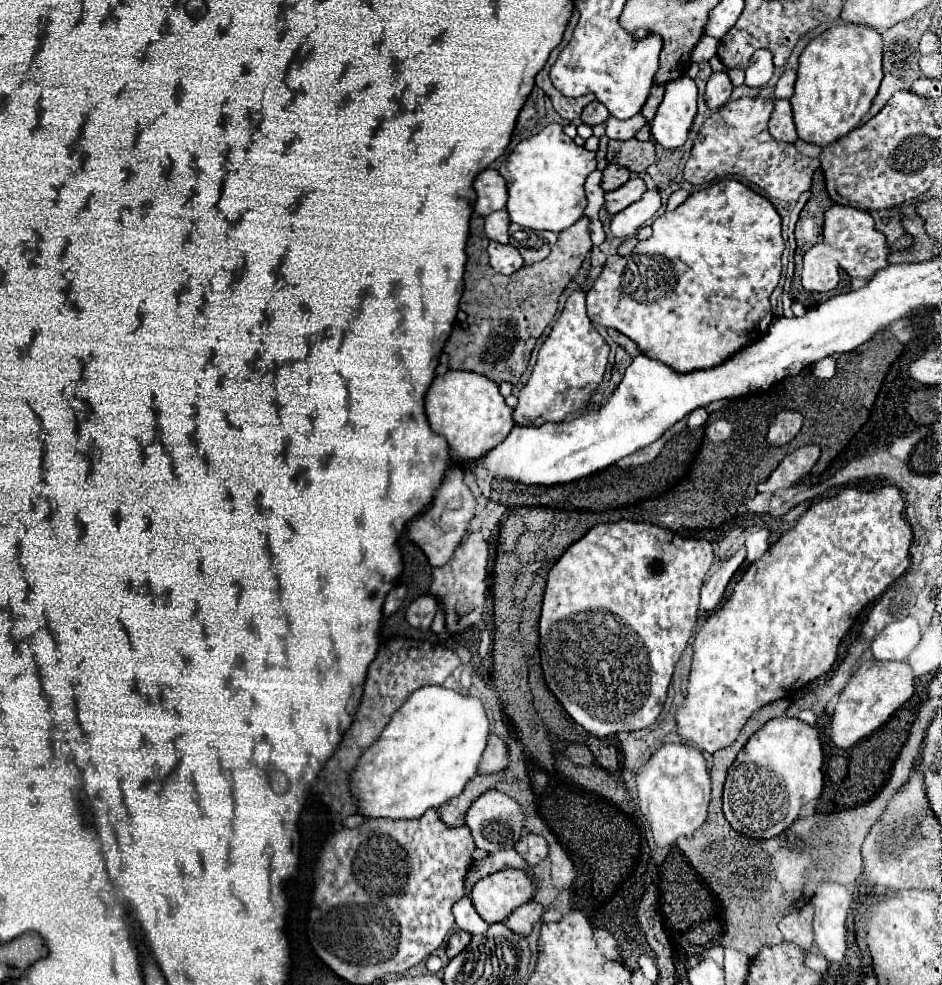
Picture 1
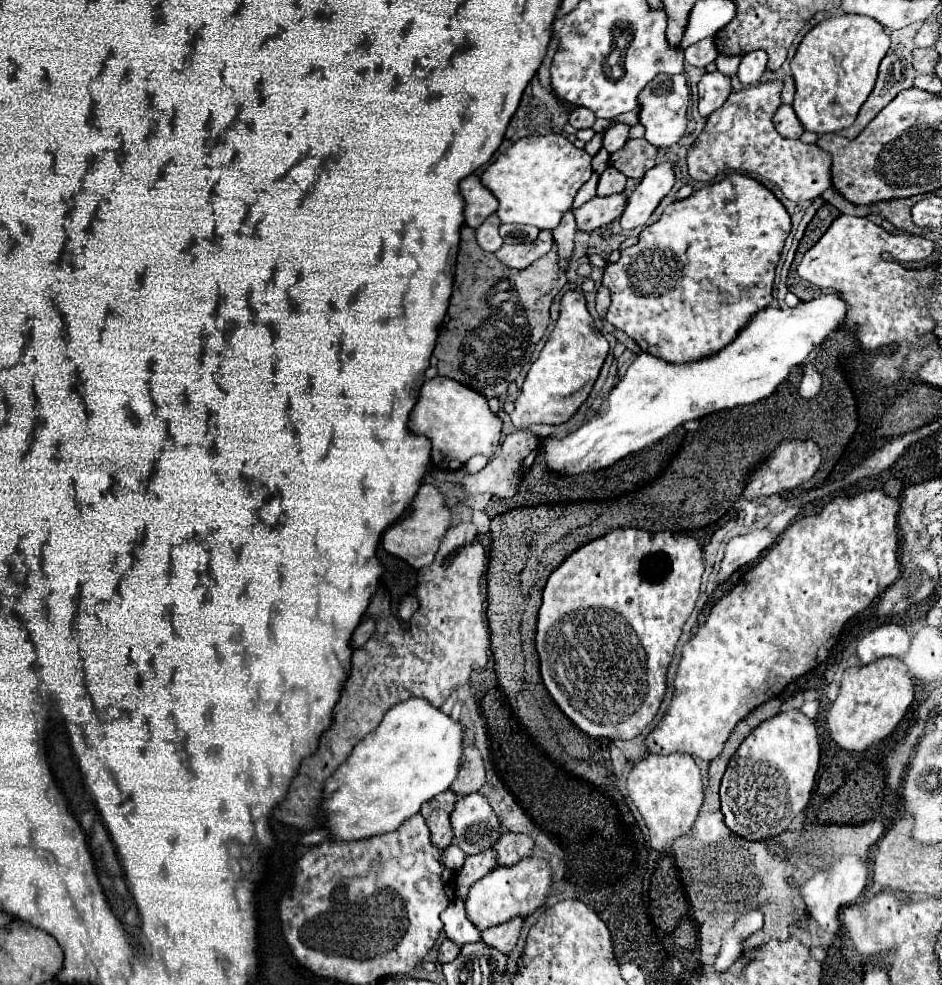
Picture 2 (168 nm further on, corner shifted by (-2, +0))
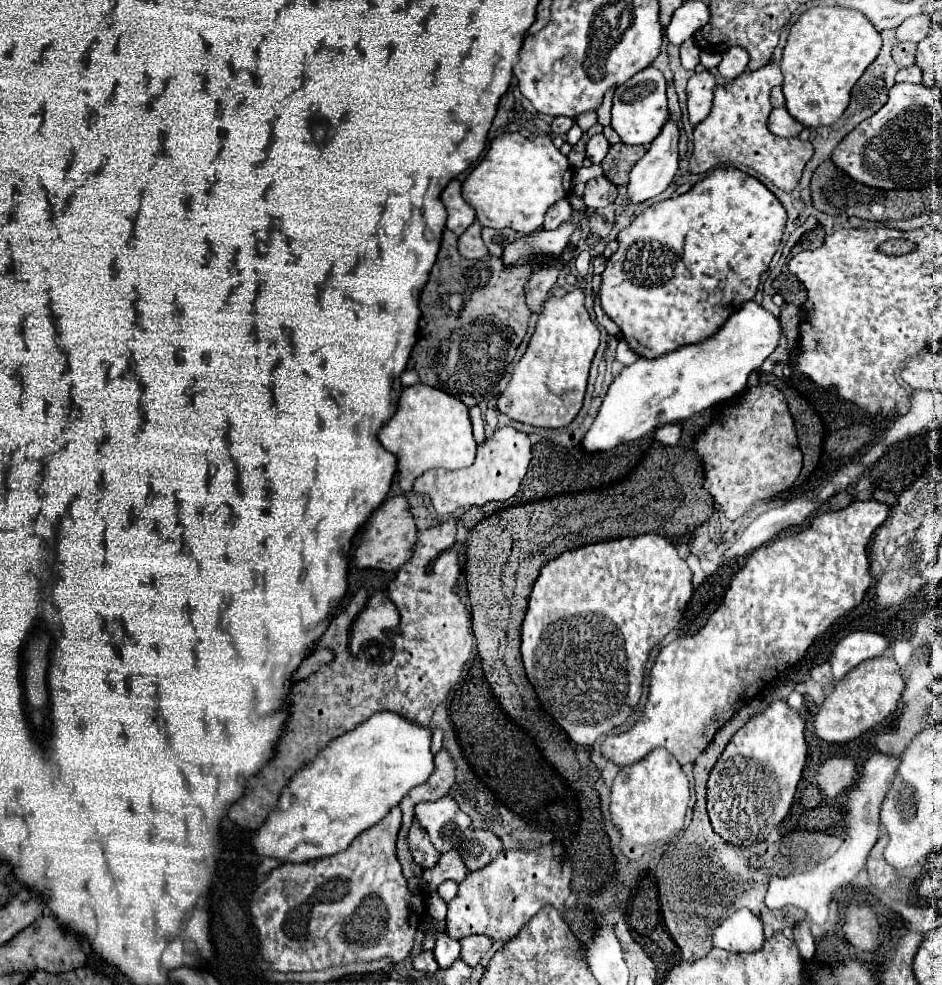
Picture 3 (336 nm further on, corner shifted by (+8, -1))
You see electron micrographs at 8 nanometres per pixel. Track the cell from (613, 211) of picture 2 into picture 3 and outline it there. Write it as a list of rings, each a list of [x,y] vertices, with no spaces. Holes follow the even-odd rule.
[[[573,211],[571,221],[563,223],[555,231],[535,231],[529,235],[523,235],[519,241],[511,243],[503,251],[503,263],[505,265],[515,265],[515,263],[527,263],[535,255],[547,253],[547,255],[557,255],[559,251],[565,249],[565,245],[571,239],[571,233],[577,225],[587,221],[589,211]]]

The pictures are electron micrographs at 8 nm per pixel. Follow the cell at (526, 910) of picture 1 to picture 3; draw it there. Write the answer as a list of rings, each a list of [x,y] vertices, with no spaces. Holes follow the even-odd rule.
[[[471,935],[471,937],[461,939],[459,943],[461,943],[461,959],[469,963],[471,967],[475,967],[479,959],[491,949],[493,939],[487,939],[485,935]]]

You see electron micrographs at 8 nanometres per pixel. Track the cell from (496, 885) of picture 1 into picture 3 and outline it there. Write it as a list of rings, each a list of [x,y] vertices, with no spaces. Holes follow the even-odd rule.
[[[560,841],[535,851],[507,849],[487,867],[469,873],[459,883],[459,893],[447,903],[447,935],[463,939],[467,935],[487,935],[493,941],[511,941],[523,925],[545,905],[565,909],[571,893],[571,863]]]

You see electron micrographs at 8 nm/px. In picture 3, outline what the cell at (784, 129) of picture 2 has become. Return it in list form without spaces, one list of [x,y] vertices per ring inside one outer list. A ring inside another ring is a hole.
[[[785,107],[773,109],[769,117],[769,131],[779,137],[797,137],[803,131],[803,125],[795,121]]]

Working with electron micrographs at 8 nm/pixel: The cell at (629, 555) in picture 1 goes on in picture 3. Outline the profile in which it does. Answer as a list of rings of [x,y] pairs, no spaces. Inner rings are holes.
[[[641,535],[641,537],[623,537],[623,539],[613,539],[613,541],[603,541],[603,543],[593,543],[593,545],[585,545],[581,549],[575,551],[567,551],[561,557],[549,561],[531,591],[529,597],[529,605],[527,605],[527,613],[523,619],[523,627],[521,627],[521,657],[523,657],[523,665],[525,665],[525,673],[527,679],[531,681],[531,685],[535,687],[535,693],[543,705],[543,709],[553,717],[553,721],[569,735],[569,739],[577,745],[583,747],[591,747],[595,743],[597,737],[611,733],[617,725],[621,725],[635,709],[635,705],[639,703],[641,697],[641,689],[643,689],[643,673],[645,673],[645,663],[649,659],[651,649],[661,643],[661,639],[677,627],[687,601],[691,599],[691,585],[693,573],[689,571],[687,563],[677,555],[677,549],[667,543],[665,537],[661,535]]]

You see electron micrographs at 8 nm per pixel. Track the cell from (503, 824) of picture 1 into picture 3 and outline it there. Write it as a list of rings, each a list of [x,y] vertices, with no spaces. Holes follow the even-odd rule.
[[[451,797],[417,803],[415,819],[425,829],[439,853],[455,849],[461,843],[461,833],[467,831],[471,825],[469,817],[459,809],[459,805]]]

